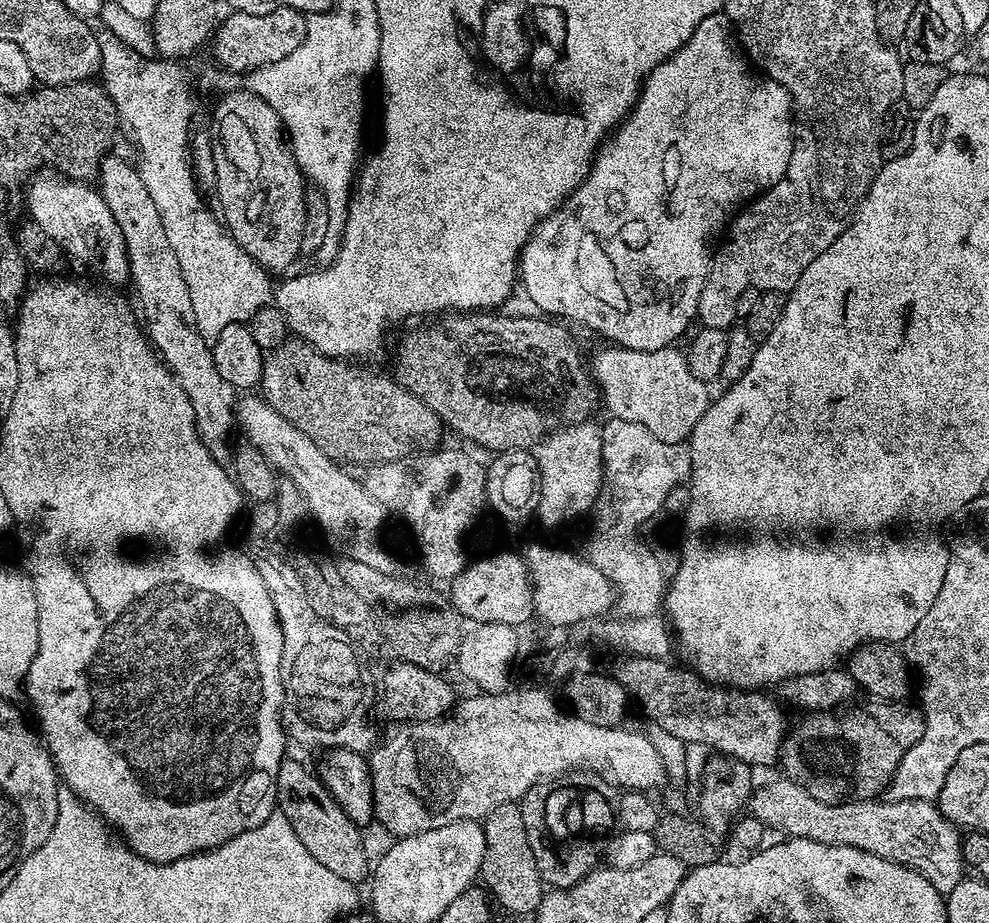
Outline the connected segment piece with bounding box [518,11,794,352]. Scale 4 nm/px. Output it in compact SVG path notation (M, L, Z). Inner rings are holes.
M723 11L710 14L710 18L698 25L694 34L690 34L687 42L670 59L664 60L648 75L643 88L640 89L636 105L605 139L595 160L592 161L587 178L575 188L572 195L553 215L540 221L536 231L526 242L518 261L518 276L522 281L522 290L530 294L530 298L534 298L534 306L538 306L541 313L552 318L563 318L565 321L577 320L578 323L585 324L590 331L605 336L608 339L605 341L611 342L617 348L653 352L675 345L676 339L691 326L692 320L694 324L697 319L698 298L702 294L702 286L708 277L708 267L712 265L714 255L712 239L716 235L719 237L729 227L730 221L745 205L787 177L793 147L794 113L788 91L778 82L754 71L753 65L738 47L736 33Z

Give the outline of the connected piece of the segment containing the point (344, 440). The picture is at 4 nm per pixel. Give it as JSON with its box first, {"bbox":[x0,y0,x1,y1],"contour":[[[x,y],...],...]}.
{"bbox":[263,343,442,466],"contour":[[[286,343],[265,359],[263,399],[267,400],[274,411],[282,414],[286,422],[302,430],[302,434],[306,434],[306,438],[310,438],[310,442],[322,450],[322,454],[344,466],[360,464],[363,460],[369,460],[372,466],[379,466],[390,460],[405,459],[411,448],[435,449],[435,444],[440,440],[442,425],[434,410],[427,408],[424,401],[419,400],[413,392],[397,384],[391,375],[379,376],[356,364],[359,363],[323,356],[310,344]]]}

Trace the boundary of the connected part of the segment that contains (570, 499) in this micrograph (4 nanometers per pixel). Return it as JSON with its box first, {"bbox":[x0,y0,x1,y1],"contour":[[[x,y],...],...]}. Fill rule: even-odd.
{"bbox":[535,422,604,527],"contour":[[[593,422],[572,424],[552,433],[535,449],[540,471],[540,501],[535,515],[546,527],[564,524],[583,512],[591,513],[604,486],[604,434],[601,425]]]}

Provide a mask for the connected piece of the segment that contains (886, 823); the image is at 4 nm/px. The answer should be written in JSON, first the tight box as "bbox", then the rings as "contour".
{"bbox":[750,778,966,894],"contour":[[[786,778],[772,780],[765,788],[757,787],[753,791],[750,801],[751,815],[755,816],[769,829],[777,828],[784,832],[785,837],[797,836],[814,842],[823,844],[833,844],[834,846],[848,846],[857,848],[863,852],[876,854],[878,858],[893,860],[896,864],[901,864],[906,868],[912,868],[922,875],[942,894],[947,894],[958,886],[961,880],[965,879],[964,865],[966,859],[962,847],[962,832],[955,824],[951,824],[947,818],[941,814],[939,807],[930,800],[854,800],[846,804],[827,804],[818,802],[818,798],[810,798],[802,786],[790,782]]]}

